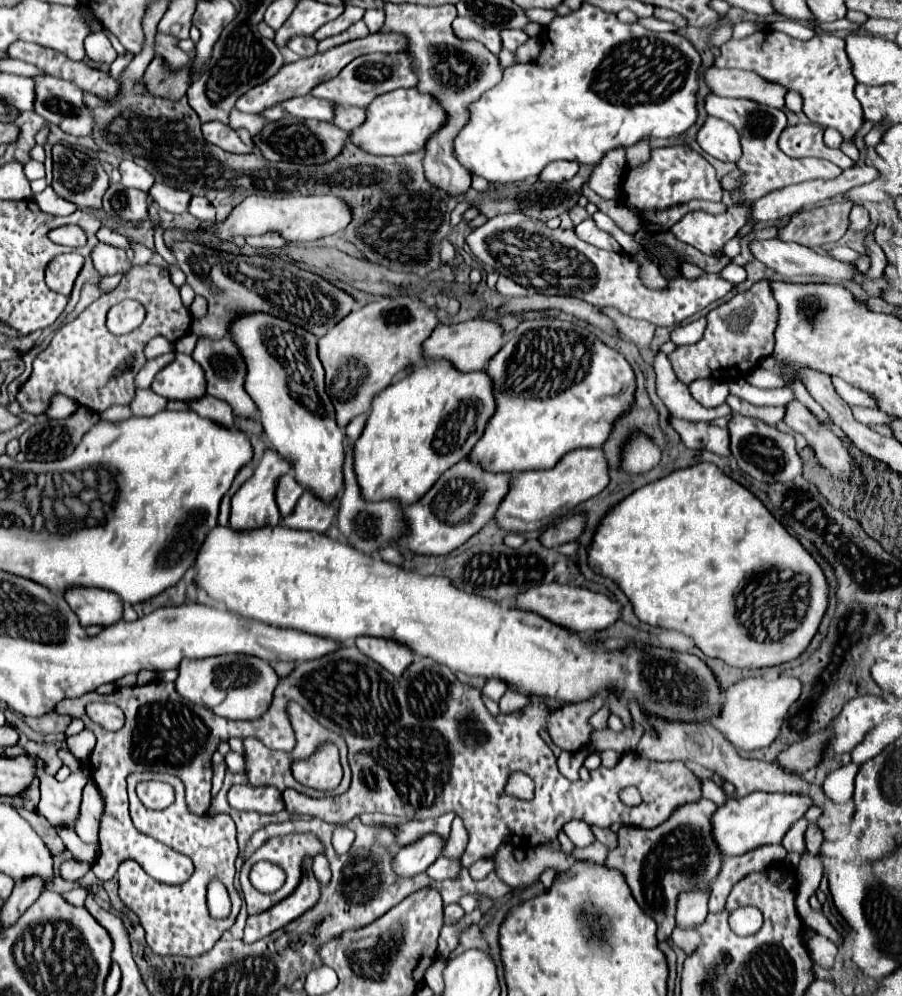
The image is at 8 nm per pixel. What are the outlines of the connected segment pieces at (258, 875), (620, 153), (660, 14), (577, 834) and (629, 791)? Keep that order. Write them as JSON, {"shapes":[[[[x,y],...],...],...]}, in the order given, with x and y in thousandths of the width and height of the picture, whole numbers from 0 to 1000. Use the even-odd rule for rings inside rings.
{"shapes":[[[[287,864],[280,868],[276,883],[279,889],[292,897],[302,897],[315,888],[315,874],[297,864]]],[[[680,150],[680,154],[673,154],[666,162],[666,166],[660,168],[655,174],[653,188],[671,198],[671,200],[686,200],[688,194],[688,178],[691,178],[691,160],[693,152],[691,150]]],[[[728,7],[728,9],[726,9],[726,17],[733,19],[733,21],[744,21],[744,23],[748,23],[751,27],[759,27],[759,25],[762,25],[762,21],[759,21],[755,15],[746,13],[744,9],[733,9],[733,7]]],[[[633,824],[627,826],[623,833],[641,850],[651,850],[660,844],[660,838],[655,836],[655,830],[649,828],[646,824]]],[[[702,789],[691,792],[687,795],[687,802],[691,804],[692,807],[698,810],[707,808],[712,804],[707,793]]]]}

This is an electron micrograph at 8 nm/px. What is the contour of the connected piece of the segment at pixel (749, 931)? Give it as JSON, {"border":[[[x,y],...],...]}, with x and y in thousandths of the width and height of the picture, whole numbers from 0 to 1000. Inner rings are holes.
{"border":[[[835,910],[820,911],[810,916],[808,920],[809,931],[819,940],[829,940],[838,937],[845,927],[844,916]]]}

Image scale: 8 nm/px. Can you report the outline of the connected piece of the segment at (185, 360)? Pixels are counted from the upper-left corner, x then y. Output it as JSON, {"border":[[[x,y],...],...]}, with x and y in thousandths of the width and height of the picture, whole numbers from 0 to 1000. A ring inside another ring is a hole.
{"border":[[[194,354],[194,362],[178,370],[167,387],[174,397],[196,403],[223,401],[227,397],[227,389],[229,385],[223,366],[203,354]]]}

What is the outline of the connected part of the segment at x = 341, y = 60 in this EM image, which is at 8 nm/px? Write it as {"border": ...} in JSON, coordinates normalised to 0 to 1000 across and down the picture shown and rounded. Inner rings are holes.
{"border":[[[411,33],[402,39],[396,39],[396,41],[387,41],[385,45],[376,45],[376,47],[369,47],[365,49],[363,53],[351,53],[347,57],[338,57],[338,59],[331,59],[329,63],[323,63],[323,65],[316,65],[316,69],[312,69],[312,73],[307,73],[307,77],[300,77],[298,81],[280,87],[276,93],[272,93],[272,97],[267,97],[263,101],[263,109],[272,111],[272,113],[292,113],[294,109],[298,107],[305,107],[323,97],[334,97],[334,95],[340,95],[349,85],[358,83],[358,81],[365,81],[369,79],[371,75],[376,75],[376,71],[389,63],[391,59],[400,57],[400,55],[407,55],[407,53],[416,53],[416,51],[425,51],[425,53],[438,53],[438,51],[447,51],[453,47],[453,39],[449,35],[442,35],[442,33]]]}

